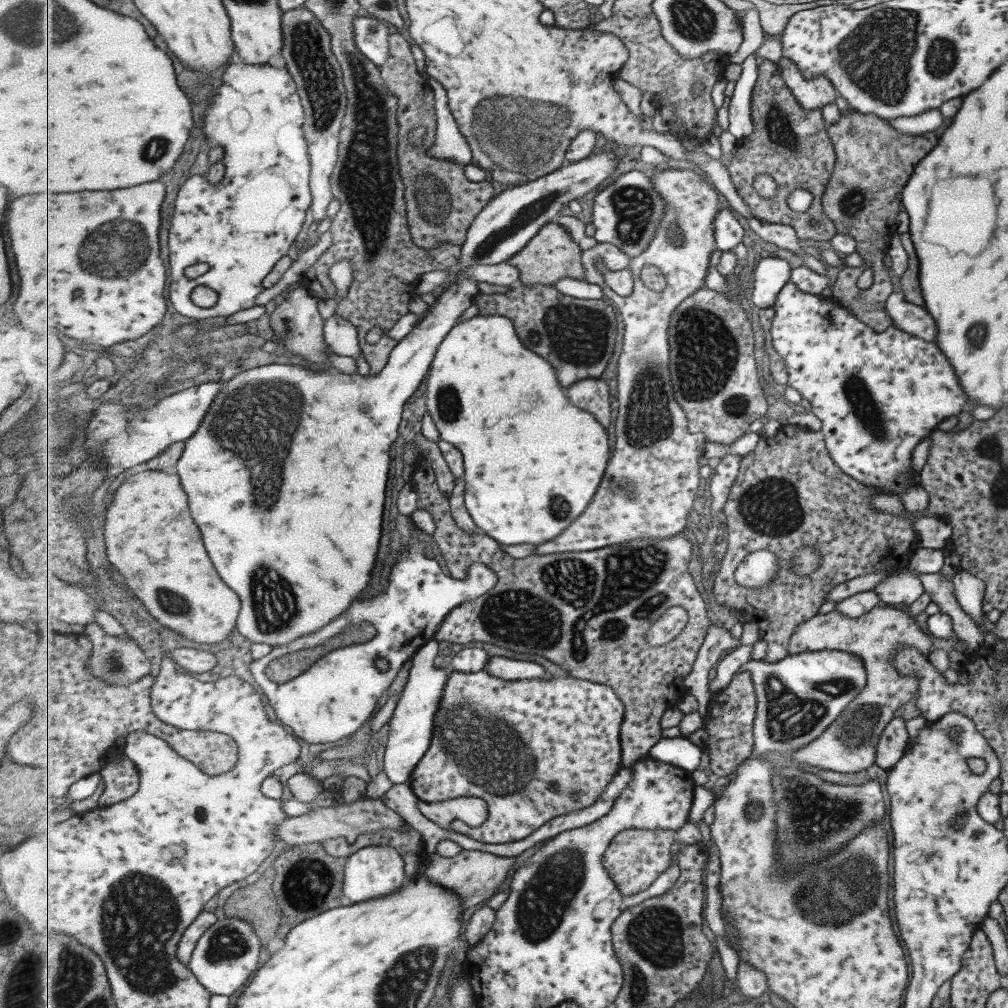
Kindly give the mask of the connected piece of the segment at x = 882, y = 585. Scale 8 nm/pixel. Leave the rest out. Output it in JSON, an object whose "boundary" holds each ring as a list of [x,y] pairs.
{"boundary":[[[909,570],[906,573],[891,575],[870,588],[885,604],[911,604],[923,594],[921,581]]]}

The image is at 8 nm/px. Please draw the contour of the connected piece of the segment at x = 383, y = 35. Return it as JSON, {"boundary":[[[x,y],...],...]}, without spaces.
{"boundary":[[[362,13],[354,21],[356,43],[359,50],[379,67],[390,57],[389,28],[381,19]]]}

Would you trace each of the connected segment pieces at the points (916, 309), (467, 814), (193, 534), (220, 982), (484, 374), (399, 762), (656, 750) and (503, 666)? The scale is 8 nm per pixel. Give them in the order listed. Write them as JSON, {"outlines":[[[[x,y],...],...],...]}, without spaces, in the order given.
{"outlines":[[[[892,292],[883,309],[890,316],[891,329],[898,328],[915,338],[934,342],[936,326],[931,315],[922,307],[905,301],[901,292]]],[[[459,797],[438,803],[419,801],[418,807],[429,820],[449,830],[455,820],[481,826],[490,813],[488,802],[479,797]]],[[[146,470],[125,479],[107,514],[105,540],[109,560],[119,568],[119,572],[127,578],[127,584],[161,625],[201,644],[224,642],[233,632],[242,609],[239,594],[221,580],[217,568],[213,566],[205,550],[201,530],[191,516],[189,498],[180,475],[174,470]]],[[[225,917],[213,924],[201,937],[188,966],[213,995],[231,996],[257,970],[261,960],[261,948],[263,942],[252,922],[243,918]]],[[[475,315],[462,323],[457,323],[449,332],[448,337],[441,343],[436,357],[433,359],[433,367],[426,378],[426,406],[440,437],[453,443],[464,454],[465,474],[465,506],[469,510],[469,516],[473,518],[475,525],[487,532],[489,536],[497,538],[501,544],[515,546],[517,544],[543,544],[553,538],[557,538],[571,522],[575,522],[583,510],[591,504],[593,496],[597,494],[599,484],[603,482],[609,458],[611,458],[611,440],[607,436],[607,430],[595,420],[589,412],[579,412],[571,400],[567,388],[563,388],[557,380],[555,368],[541,358],[539,354],[531,352],[517,334],[513,319],[501,315]]],[[[433,638],[415,653],[407,683],[401,692],[394,715],[389,722],[390,734],[388,735],[382,765],[384,772],[394,785],[410,782],[415,767],[426,756],[429,748],[431,748],[431,742],[433,742],[435,716],[437,716],[444,688],[451,674],[450,667],[437,669],[433,666],[435,656],[439,654],[437,646],[439,646],[439,641]]],[[[663,737],[656,746],[653,746],[649,756],[693,773],[701,764],[703,752],[704,750],[693,744],[688,737]]],[[[492,656],[486,671],[505,680],[527,680],[548,677],[547,670],[532,661],[516,660],[503,656]]]]}

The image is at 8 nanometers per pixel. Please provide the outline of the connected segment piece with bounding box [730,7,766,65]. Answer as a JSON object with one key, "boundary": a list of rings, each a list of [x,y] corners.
{"boundary":[[[753,7],[745,9],[744,12],[745,14],[741,18],[741,27],[745,32],[745,40],[742,42],[739,50],[730,57],[733,63],[739,65],[742,65],[749,56],[763,46],[766,37],[758,9]]]}

